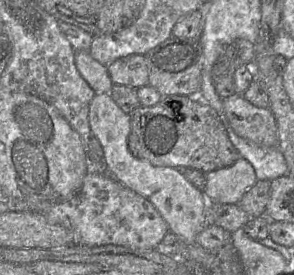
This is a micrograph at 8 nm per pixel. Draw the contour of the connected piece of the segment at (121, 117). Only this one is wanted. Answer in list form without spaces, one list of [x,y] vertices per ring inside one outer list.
[[[109,93],[95,94],[89,105],[88,120],[92,135],[102,146],[109,175],[150,201],[166,221],[170,233],[185,243],[195,243],[196,236],[204,228],[204,216],[209,203],[203,191],[194,187],[180,170],[153,166],[130,152],[130,115],[122,111]]]

